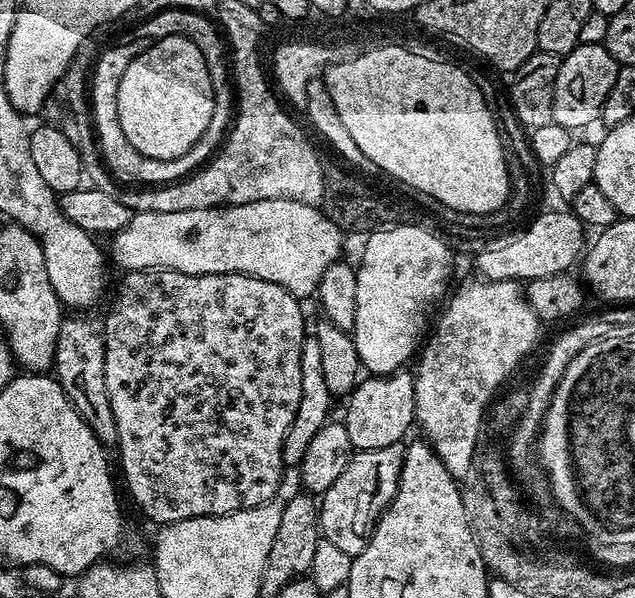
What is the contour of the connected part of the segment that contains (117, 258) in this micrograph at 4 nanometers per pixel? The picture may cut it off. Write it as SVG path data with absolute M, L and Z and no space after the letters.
M263 200L262 202L250 202L249 204L230 204L222 208L207 208L206 210L178 210L170 214L161 212L137 212L121 232L115 233L111 237L112 252L110 248L110 260L120 267L120 270L155 270L157 268L169 268L182 274L222 274L223 272L244 272L247 276L257 276L266 282L274 282L282 286L291 296L297 298L311 297L315 293L318 282L322 278L322 273L326 271L326 266L341 259L342 252L340 247L343 246L345 237L342 235L340 227L333 222L329 216L325 216L323 211L315 204L303 204L293 200Z

